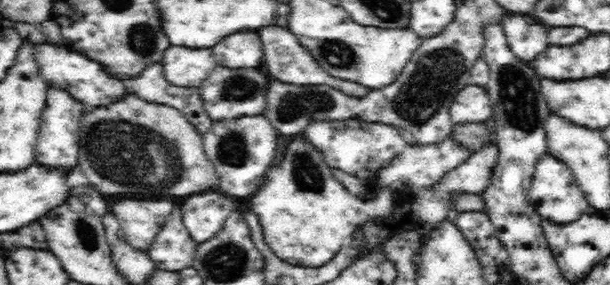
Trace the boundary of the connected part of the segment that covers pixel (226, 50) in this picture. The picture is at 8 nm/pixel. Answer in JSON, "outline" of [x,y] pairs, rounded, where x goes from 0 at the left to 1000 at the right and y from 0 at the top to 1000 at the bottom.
{"outline":[[[423,112],[379,119],[349,168],[349,193],[356,228],[430,239],[433,186],[428,126]]]}

